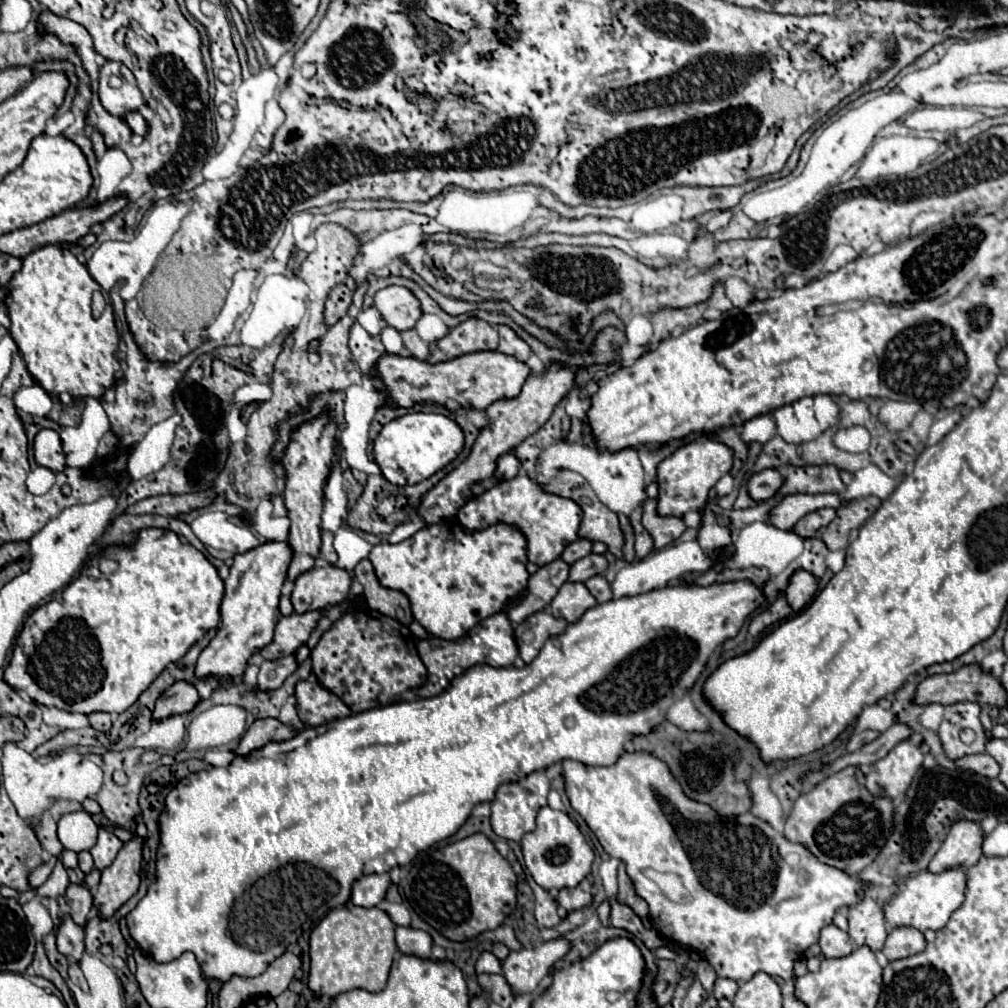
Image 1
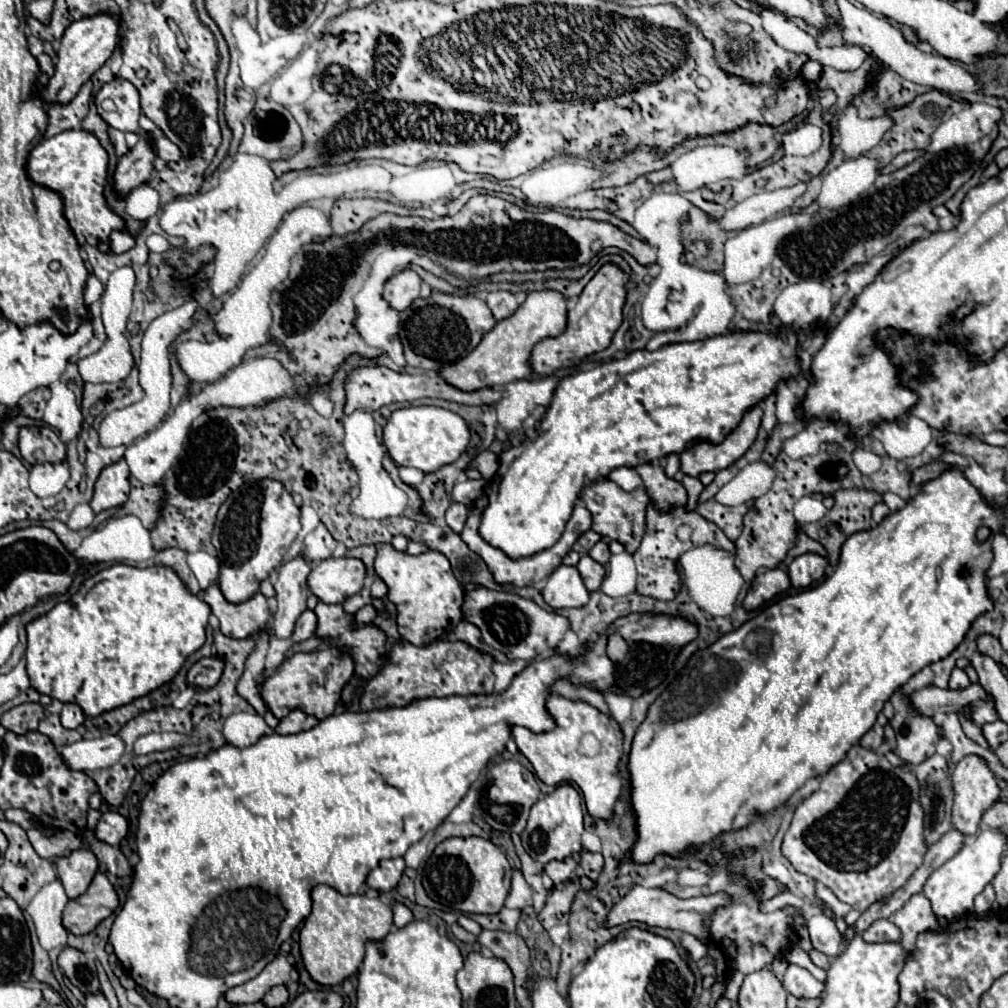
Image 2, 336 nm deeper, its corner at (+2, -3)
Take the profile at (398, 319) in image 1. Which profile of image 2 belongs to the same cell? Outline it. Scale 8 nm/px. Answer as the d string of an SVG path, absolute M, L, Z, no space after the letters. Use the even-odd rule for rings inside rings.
M402 270L390 280L386 280L384 300L396 310L406 310L412 304L412 300L420 296L420 284L422 280L414 270Z

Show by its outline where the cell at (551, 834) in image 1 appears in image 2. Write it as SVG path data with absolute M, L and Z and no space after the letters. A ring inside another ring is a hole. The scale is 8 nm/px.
M560 784L554 792L542 796L530 810L528 824L520 834L524 850L538 862L546 864L550 860L564 860L570 854L578 854L582 850L580 836L584 832L582 824L582 798L576 786Z

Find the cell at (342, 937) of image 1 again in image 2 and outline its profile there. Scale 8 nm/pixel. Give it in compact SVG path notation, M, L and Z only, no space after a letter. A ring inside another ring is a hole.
M318 884L312 888L312 912L304 920L304 926L300 930L300 950L302 950L306 970L318 984L324 984L324 986L340 984L360 968L360 964L364 960L366 942L382 940L390 932L390 928L392 928L392 908L388 904L384 904L380 898L368 898L364 894L344 896L330 886Z

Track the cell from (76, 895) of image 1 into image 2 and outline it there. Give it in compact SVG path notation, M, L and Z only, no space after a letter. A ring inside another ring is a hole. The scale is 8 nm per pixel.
M78 848L70 856L56 858L56 870L68 898L78 898L92 882L98 870L98 860L88 848Z

